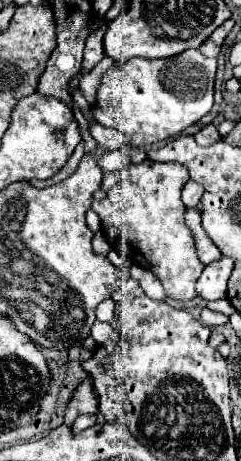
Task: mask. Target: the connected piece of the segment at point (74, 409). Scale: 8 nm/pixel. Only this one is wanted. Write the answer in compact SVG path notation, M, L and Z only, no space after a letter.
M84 378L76 386L76 390L74 390L74 394L64 410L64 424L72 426L78 414L98 414L98 398L92 392L90 378Z

